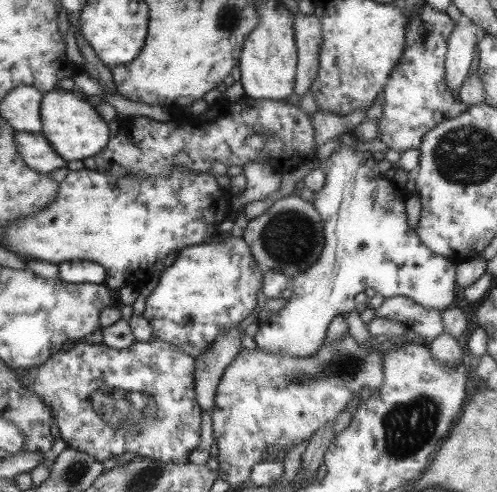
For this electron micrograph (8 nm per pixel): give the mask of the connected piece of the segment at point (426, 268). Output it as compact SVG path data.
M347 130L347 132L339 134L338 137L340 141L339 146L332 151L328 159L320 166L323 174L325 174L325 184L319 191L314 192L313 202L311 203L322 223L324 246L322 247L321 254L319 254L319 260L315 261L315 263L311 263L311 265L300 272L300 274L295 274L288 278L288 284L292 293L287 303L285 303L277 313L263 310L260 319L257 320L258 330L253 336L253 340L255 341L256 347L265 353L287 354L295 358L306 358L314 354L322 346L325 340L325 330L327 330L329 322L333 320L333 316L346 315L349 311L353 310L353 297L355 294L363 292L366 288L373 289L375 294L377 293L379 296L383 296L384 299L394 296L403 296L419 304L419 306L427 308L427 310L439 310L441 312L447 309L454 299L459 296L459 289L457 287L457 266L452 261L446 260L446 257L439 257L437 254L434 254L418 240L417 234L410 228L409 222L405 220L406 210L403 210L403 204L406 204L405 200L395 200L395 192L397 192L397 190L391 186L391 182L383 182L383 180L381 180L381 174L377 169L377 161L373 160L371 152L362 152L356 149L358 138L355 138L353 130Z

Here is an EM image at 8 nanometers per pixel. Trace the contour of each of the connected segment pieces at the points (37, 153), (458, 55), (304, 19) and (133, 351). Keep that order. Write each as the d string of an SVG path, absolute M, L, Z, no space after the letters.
M15 131L15 140L18 141L19 152L22 153L23 160L37 172L49 174L53 170L59 170L67 166L65 160L50 140L41 133L28 133Z
M471 23L455 26L451 31L446 50L446 82L450 89L459 88L466 77L469 65L480 38L478 27Z
M295 14L295 44L298 45L298 74L295 75L295 94L303 96L319 69L321 28L314 15Z
M153 338L147 342L135 342L125 350L110 348L102 342L99 344L87 344L82 340L55 354L39 367L17 369L17 371L19 371L19 377L21 377L23 385L41 395L43 401L53 409L53 416L59 426L61 439L67 447L90 454L101 462L109 460L109 458L117 458L120 454L125 454L125 452L134 452L139 457L153 459L155 462L185 464L188 462L188 453L193 452L197 448L197 444L199 444L199 405L197 397L193 394L193 368L195 368L195 360L189 354L183 353L166 341Z

